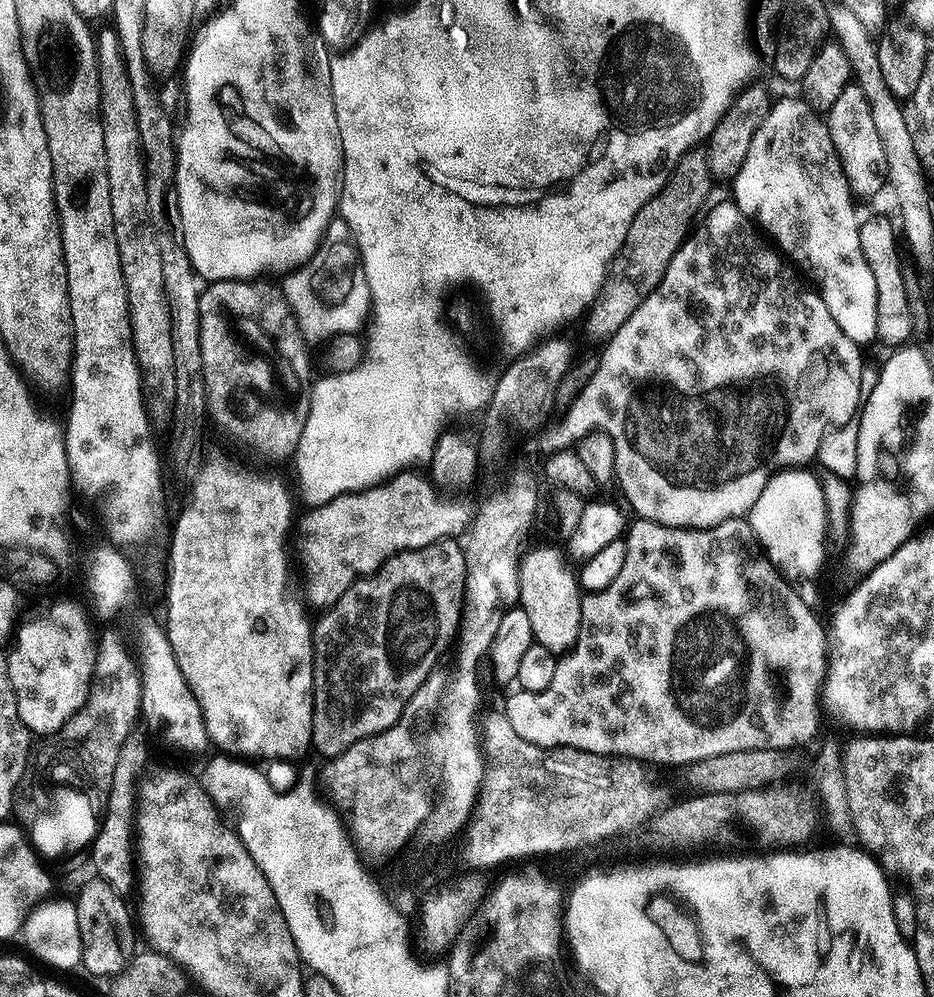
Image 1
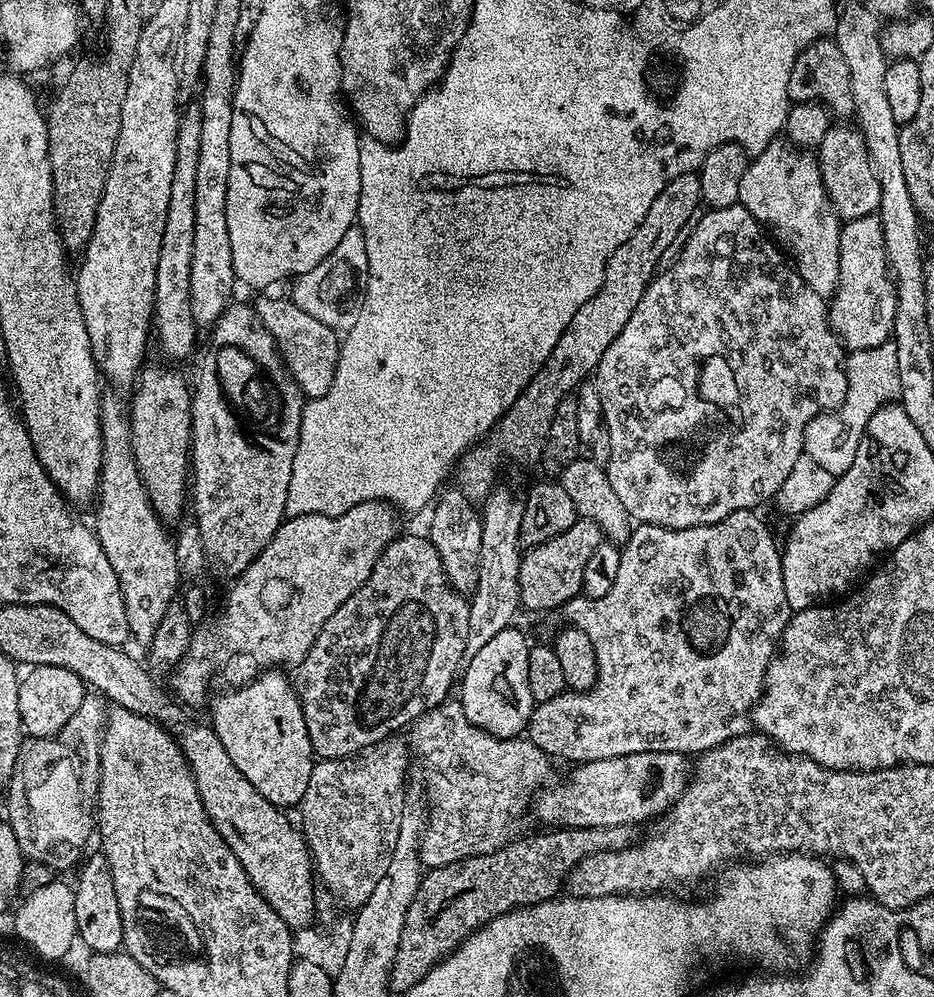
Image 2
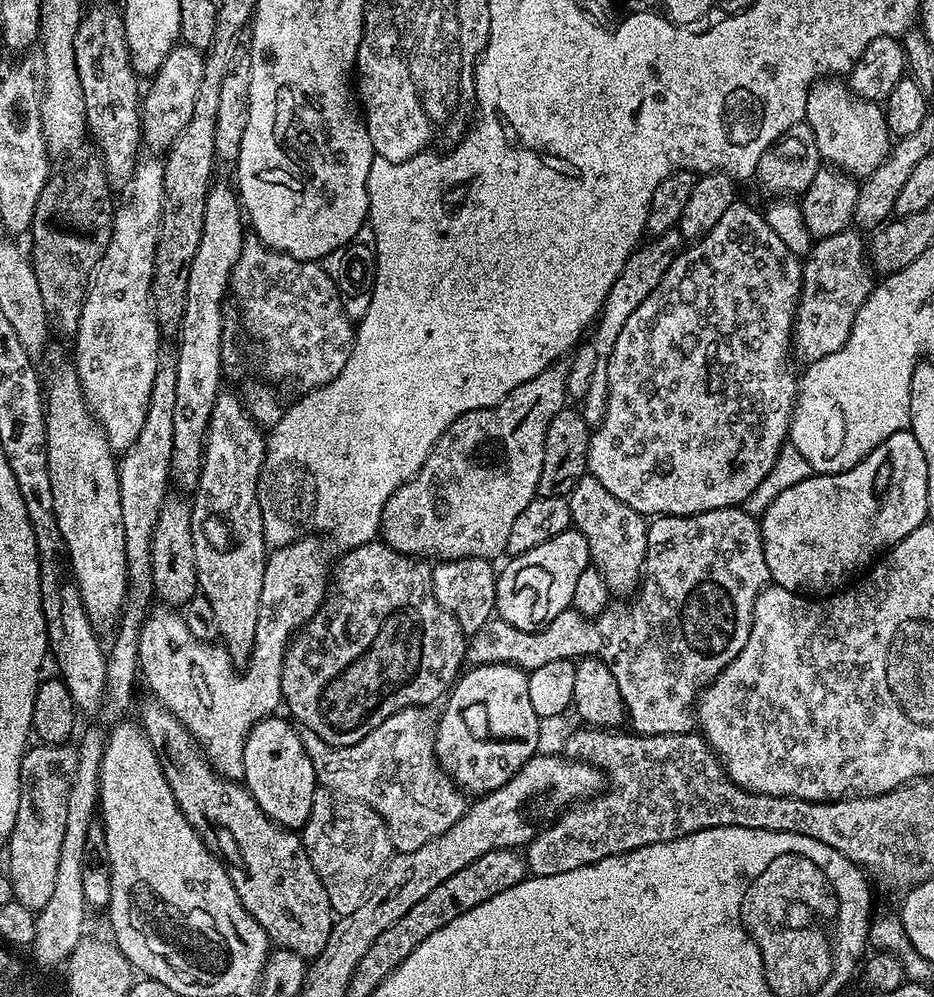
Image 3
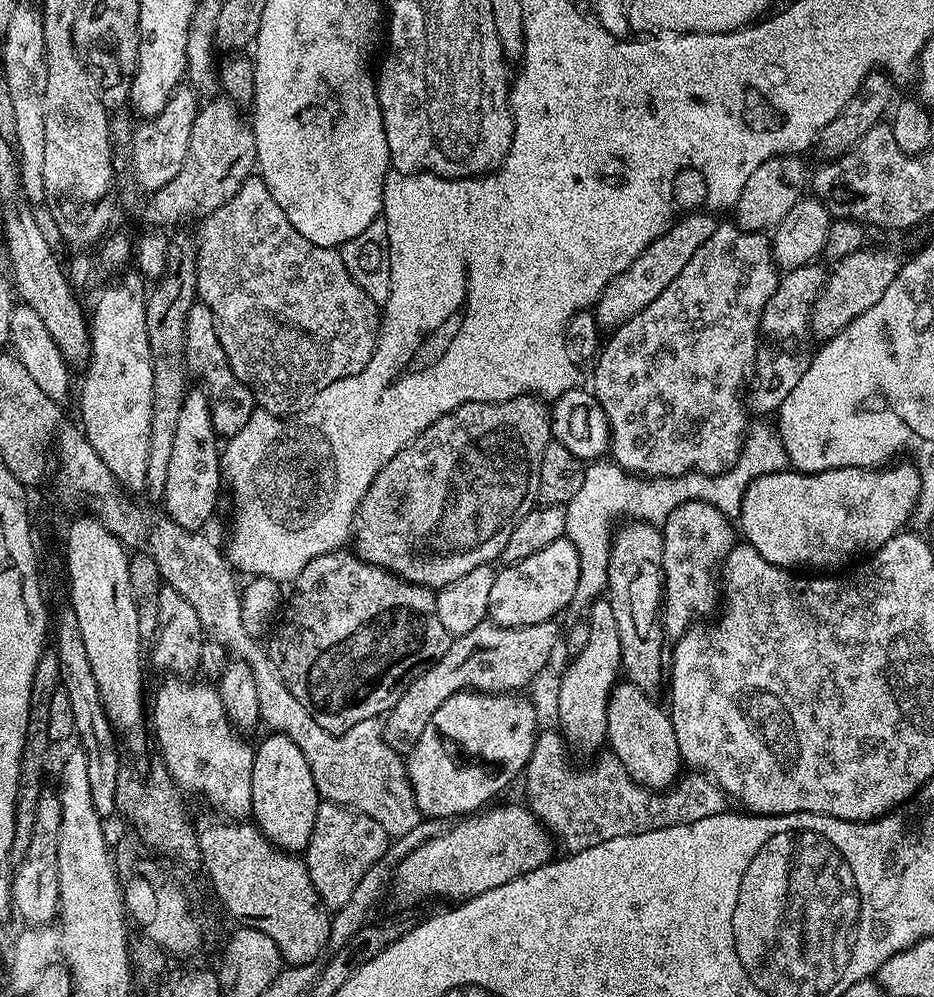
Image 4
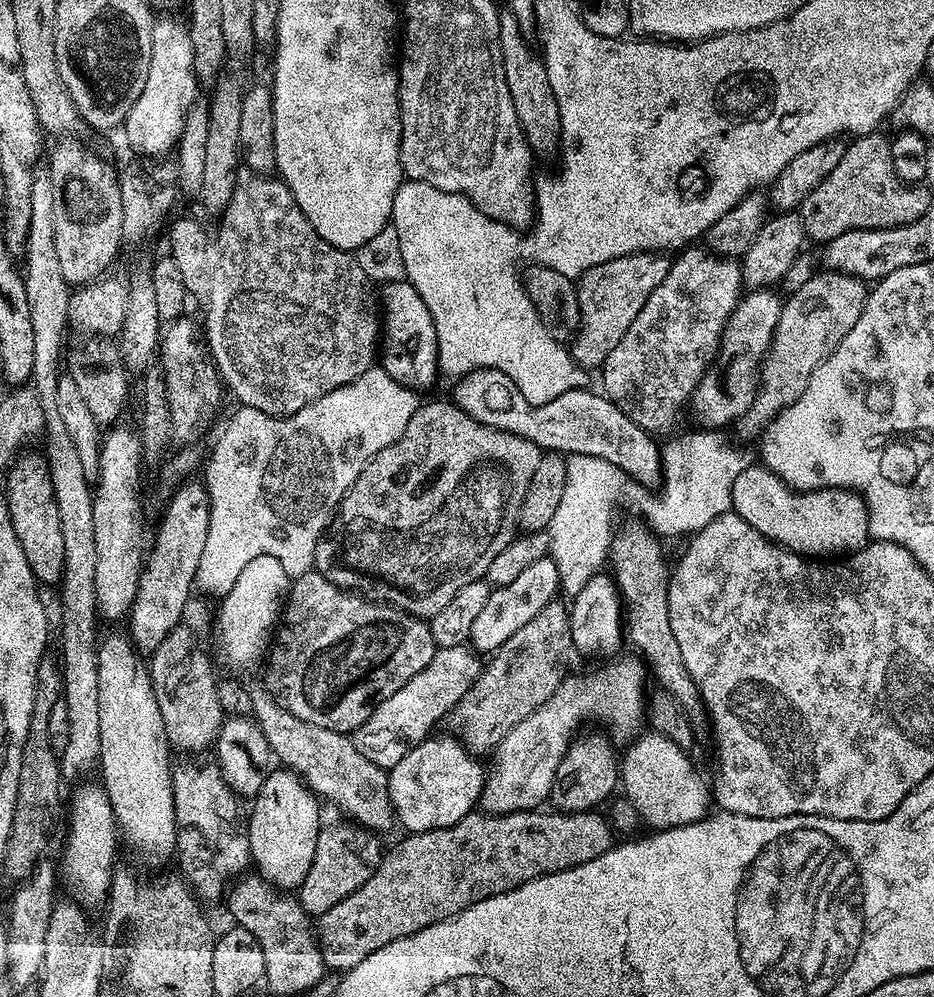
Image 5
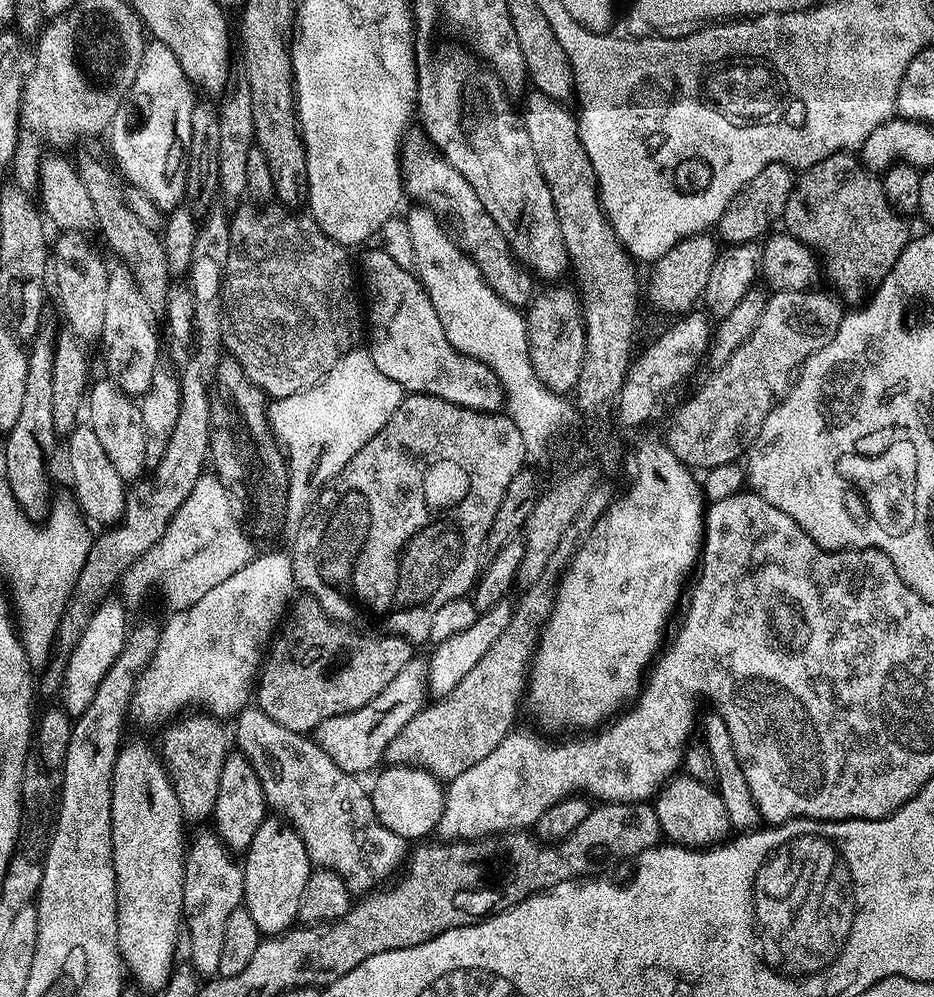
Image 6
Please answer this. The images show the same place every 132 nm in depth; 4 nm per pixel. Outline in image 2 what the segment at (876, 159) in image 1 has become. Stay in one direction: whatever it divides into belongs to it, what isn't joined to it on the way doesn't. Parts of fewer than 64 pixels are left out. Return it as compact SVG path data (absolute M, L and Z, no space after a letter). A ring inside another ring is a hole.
M848 122L833 123L826 130L826 138L822 138L818 149L820 173L826 186L826 194L834 206L841 221L871 216L880 206L880 183L870 162L870 154L866 148L864 135L859 127Z

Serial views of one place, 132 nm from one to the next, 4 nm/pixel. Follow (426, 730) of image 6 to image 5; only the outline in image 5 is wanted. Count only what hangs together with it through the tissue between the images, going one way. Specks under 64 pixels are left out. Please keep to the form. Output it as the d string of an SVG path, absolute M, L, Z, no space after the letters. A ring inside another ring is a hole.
M559 599L547 603L517 633L487 659L474 686L448 714L448 723L462 730L461 743L474 754L495 749L523 718L550 698L566 675L564 666L573 651L571 613Z

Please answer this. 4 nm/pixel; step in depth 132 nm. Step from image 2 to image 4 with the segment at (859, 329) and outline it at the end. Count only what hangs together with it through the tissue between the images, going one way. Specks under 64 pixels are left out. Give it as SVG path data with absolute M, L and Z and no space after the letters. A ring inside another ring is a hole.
M813 262L785 271L770 302L766 302L766 310L760 319L762 347L754 365L756 392L749 391L746 396L747 407L753 413L779 413L782 402L786 402L786 394L790 394L790 390L796 388L802 374L810 370L808 340L810 341L812 326L812 307L820 297L826 279L826 272L818 265L819 263Z

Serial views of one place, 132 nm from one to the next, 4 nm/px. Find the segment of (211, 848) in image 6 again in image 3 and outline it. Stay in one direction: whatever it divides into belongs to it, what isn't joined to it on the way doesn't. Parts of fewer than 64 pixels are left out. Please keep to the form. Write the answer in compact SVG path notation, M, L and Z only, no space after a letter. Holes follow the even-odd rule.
M309 534L307 536L300 537L299 540L290 542L286 546L281 548L273 548L269 551L268 561L266 562L266 574L262 574L262 598L258 602L258 626L256 627L256 633L254 634L254 642L252 646L252 655L249 656L247 664L243 665L242 670L238 670L237 665L232 663L232 655L228 653L227 648L221 646L219 643L207 644L204 640L199 640L194 633L188 629L188 624L180 616L175 616L175 611L169 610L167 607L160 606L160 609L153 611L151 615L147 617L147 620L140 628L140 641L138 642L138 654L140 655L139 663L139 675L148 683L148 688L153 692L155 699L158 701L161 708L169 708L172 711L172 715L180 720L184 724L184 728L187 732L194 737L204 750L205 756L212 764L216 771L220 772L226 777L230 777L232 780L240 782L244 778L244 747L246 746L246 738L253 725L265 716L271 716L281 707L282 704L282 662L284 661L284 652L288 648L288 645L294 635L294 633L303 625L304 621L309 616L314 615L317 610L320 609L320 604L324 600L324 594L328 591L328 585L330 583L330 559L328 560L328 552L324 549L324 544L319 535Z

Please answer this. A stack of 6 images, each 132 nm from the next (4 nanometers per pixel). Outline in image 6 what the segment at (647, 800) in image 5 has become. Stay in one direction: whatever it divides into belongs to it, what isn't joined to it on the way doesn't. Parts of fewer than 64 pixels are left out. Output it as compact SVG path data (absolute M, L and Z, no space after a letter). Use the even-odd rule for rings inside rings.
M687 774L673 776L656 793L654 809L661 833L671 843L682 844L685 848L710 848L721 843L730 832L726 806L722 806L722 798L715 787L702 784Z

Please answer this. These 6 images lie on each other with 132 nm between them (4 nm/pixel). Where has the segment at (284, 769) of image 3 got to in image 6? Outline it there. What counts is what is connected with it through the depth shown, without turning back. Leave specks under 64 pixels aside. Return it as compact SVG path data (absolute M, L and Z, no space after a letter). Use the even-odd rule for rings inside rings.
M266 818L258 826L258 832L250 842L248 851L243 853L244 898L242 906L254 920L254 926L265 937L279 936L288 931L298 920L298 902L302 898L302 890L306 890L306 882L314 871L314 865L302 846L302 838L292 829L291 824L283 818Z

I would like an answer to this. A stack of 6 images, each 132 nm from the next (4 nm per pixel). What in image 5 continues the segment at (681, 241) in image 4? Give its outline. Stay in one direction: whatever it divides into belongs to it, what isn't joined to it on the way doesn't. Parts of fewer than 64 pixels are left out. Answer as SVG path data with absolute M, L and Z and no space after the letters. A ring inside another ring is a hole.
M635 252L622 258L614 258L605 264L586 270L575 285L581 306L580 327L574 332L576 341L570 344L570 351L577 364L589 370L599 369L604 360L622 342L622 334L630 330L630 322L638 318L646 298L666 278L672 266L667 255L655 252Z

